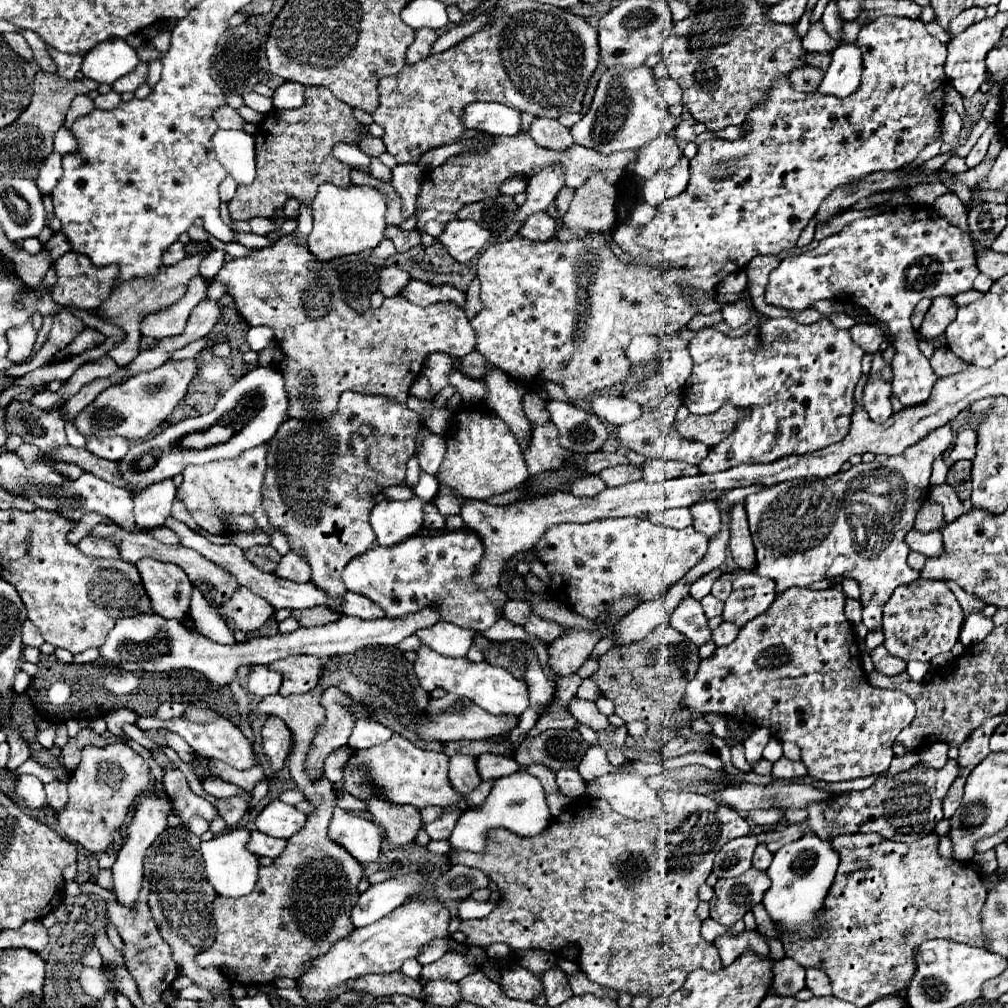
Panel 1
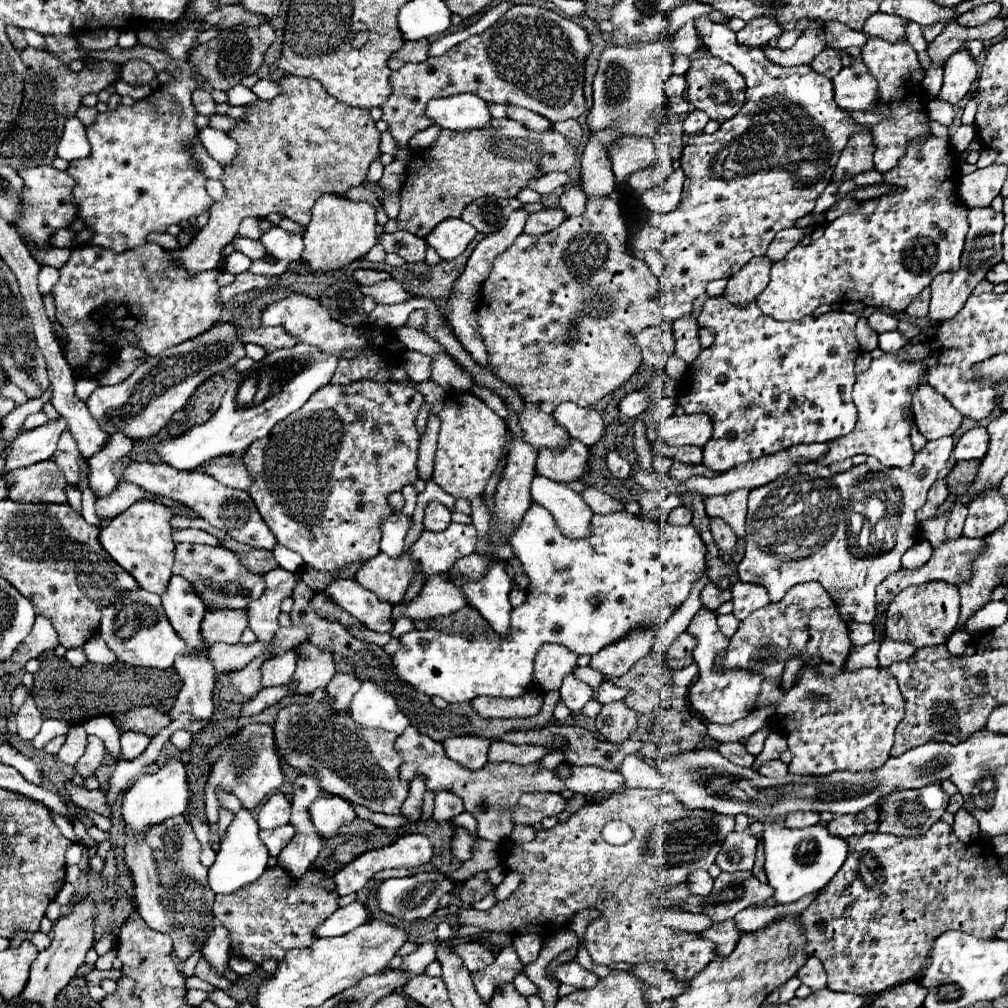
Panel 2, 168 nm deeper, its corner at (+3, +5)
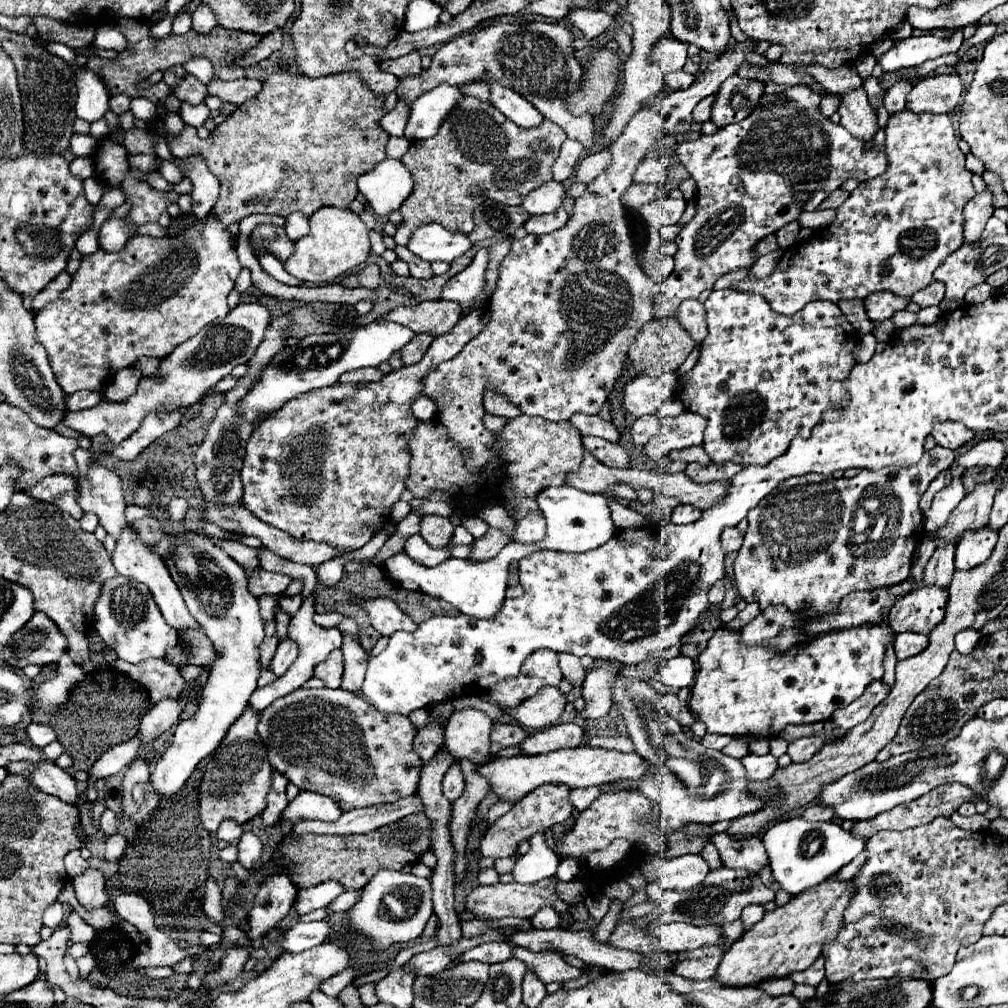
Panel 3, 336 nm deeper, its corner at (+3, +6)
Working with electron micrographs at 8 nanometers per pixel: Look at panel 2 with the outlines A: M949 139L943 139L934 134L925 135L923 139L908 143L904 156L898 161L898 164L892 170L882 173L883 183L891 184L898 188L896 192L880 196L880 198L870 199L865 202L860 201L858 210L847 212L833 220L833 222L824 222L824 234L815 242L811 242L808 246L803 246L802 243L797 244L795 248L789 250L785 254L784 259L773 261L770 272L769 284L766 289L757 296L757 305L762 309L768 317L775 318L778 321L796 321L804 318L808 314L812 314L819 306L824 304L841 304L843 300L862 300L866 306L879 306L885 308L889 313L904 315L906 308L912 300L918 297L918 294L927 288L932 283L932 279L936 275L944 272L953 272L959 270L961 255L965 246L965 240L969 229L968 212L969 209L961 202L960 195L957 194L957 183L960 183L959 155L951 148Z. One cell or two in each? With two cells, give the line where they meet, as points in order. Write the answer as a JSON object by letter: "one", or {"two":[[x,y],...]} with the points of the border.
{"A":"one"}

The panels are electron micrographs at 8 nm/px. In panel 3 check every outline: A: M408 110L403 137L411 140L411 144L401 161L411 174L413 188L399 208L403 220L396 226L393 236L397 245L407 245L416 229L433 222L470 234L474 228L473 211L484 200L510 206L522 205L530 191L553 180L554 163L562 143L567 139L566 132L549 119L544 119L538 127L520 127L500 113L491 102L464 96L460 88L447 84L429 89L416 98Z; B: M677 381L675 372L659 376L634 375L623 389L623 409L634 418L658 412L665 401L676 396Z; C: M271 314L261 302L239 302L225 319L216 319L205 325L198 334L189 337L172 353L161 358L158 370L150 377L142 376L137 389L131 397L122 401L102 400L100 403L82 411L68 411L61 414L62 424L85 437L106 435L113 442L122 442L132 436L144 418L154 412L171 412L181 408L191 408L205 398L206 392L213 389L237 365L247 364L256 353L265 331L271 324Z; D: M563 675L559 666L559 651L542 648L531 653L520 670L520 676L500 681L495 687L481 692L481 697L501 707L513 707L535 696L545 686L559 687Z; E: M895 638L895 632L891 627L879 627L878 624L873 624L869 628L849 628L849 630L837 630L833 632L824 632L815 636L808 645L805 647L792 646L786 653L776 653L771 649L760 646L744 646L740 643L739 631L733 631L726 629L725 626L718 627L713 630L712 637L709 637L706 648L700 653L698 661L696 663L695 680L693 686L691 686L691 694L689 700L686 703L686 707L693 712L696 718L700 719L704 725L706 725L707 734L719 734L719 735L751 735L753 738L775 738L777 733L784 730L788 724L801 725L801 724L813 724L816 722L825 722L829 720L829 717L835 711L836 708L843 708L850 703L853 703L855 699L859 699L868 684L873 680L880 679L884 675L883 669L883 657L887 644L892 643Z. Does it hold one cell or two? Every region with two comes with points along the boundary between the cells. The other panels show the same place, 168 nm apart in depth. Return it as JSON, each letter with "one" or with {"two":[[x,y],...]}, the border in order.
{"A":{"two":[[465,96],[459,101],[433,136],[411,140]]},"B":"one","C":"one","D":"one","E":"one"}

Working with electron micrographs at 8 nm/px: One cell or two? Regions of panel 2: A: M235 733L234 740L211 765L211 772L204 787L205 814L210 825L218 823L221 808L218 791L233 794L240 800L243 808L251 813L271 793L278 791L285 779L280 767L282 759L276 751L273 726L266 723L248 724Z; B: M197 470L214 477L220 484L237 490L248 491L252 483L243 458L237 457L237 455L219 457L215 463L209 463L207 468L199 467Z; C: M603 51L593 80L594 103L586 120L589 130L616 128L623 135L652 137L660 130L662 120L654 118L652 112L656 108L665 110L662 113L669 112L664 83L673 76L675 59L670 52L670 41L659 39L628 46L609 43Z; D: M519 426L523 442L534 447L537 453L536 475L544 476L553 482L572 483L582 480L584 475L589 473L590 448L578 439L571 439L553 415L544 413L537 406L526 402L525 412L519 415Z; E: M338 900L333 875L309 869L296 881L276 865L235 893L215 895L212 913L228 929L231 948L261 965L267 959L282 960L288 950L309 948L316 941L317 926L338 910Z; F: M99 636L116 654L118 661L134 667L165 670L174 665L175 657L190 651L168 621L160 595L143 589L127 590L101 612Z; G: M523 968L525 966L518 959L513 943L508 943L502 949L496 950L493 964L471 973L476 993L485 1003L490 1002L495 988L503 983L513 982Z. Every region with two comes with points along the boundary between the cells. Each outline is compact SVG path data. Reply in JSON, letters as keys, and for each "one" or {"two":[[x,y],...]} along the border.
{"A":"one","B":"one","C":"one","D":{"two":[[571,439],[563,450],[554,451],[543,447],[537,453]]},"E":"one","F":"one","G":"one"}

